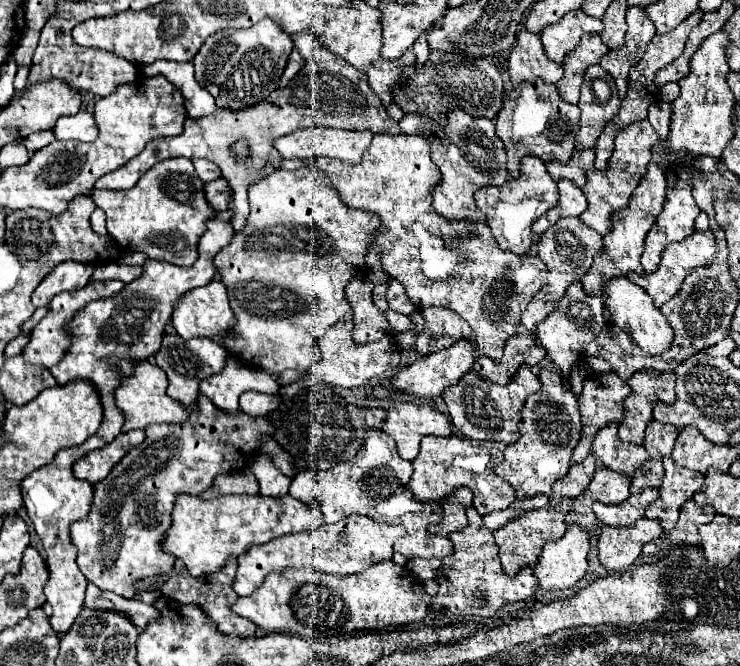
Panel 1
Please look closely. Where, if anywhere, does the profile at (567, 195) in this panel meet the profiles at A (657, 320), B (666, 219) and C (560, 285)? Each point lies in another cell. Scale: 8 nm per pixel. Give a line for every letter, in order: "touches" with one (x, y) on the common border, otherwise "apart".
A: apart
B: apart
C: touches (558, 221)

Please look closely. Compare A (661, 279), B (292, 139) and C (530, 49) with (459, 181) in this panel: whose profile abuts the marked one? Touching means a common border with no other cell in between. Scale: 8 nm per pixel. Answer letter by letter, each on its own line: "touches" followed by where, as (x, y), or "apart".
A: apart
B: apart
C: apart

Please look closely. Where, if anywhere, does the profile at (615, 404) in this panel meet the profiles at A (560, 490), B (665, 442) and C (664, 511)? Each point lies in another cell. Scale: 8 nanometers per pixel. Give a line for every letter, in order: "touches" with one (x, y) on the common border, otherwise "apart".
A: touches (582, 461)
B: apart
C: apart

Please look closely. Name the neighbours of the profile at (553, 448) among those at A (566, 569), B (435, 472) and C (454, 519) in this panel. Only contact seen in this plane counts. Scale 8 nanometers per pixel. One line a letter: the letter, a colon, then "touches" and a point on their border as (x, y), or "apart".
A: apart
B: touches (506, 482)
C: apart

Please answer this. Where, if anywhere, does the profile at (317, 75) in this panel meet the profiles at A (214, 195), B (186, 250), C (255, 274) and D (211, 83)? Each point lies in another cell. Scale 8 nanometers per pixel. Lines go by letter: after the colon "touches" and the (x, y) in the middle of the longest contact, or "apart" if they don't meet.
A: touches (232, 190)
B: touches (143, 174)
C: touches (248, 199)
D: touches (251, 106)

